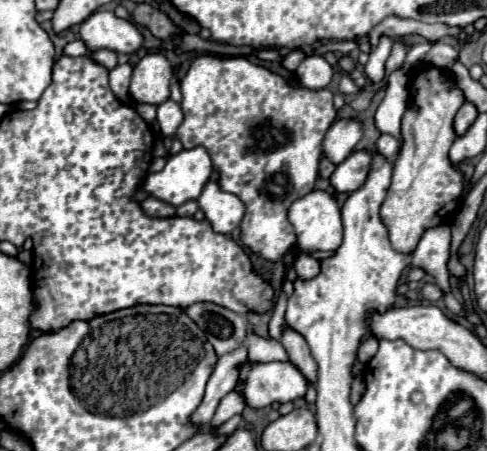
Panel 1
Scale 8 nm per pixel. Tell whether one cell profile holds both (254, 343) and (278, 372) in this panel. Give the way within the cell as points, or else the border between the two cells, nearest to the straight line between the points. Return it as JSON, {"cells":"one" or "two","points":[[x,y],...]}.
{"cells":"two","points":[[249,361],[251,363],[257,364],[270,363],[275,361],[283,362],[288,360]]}

